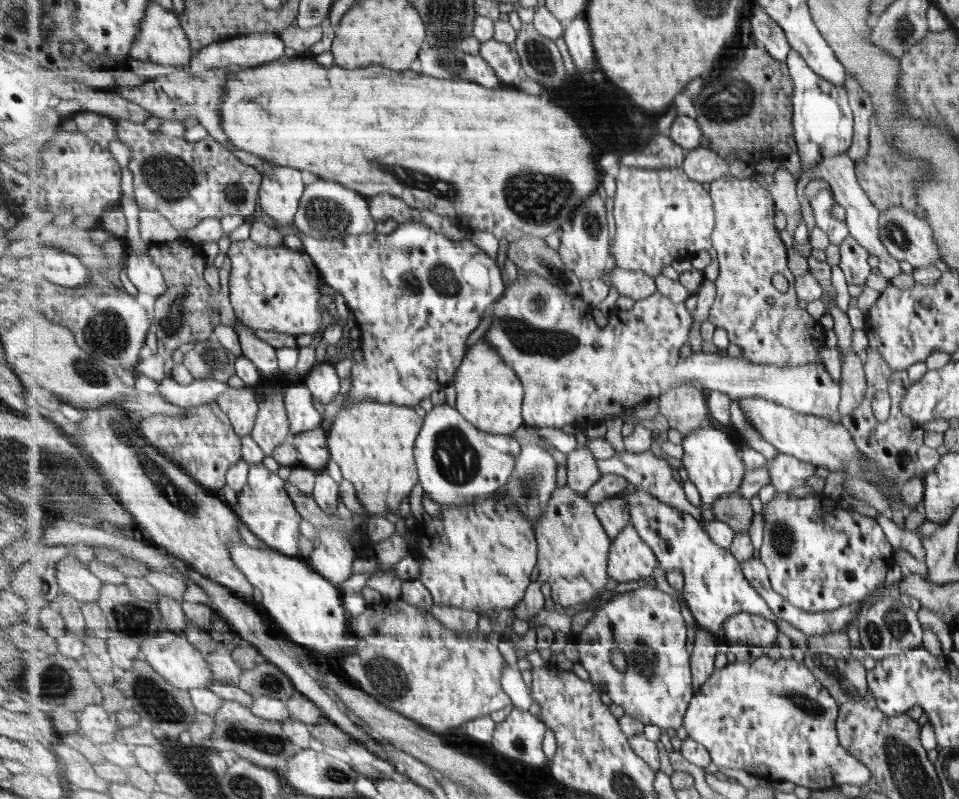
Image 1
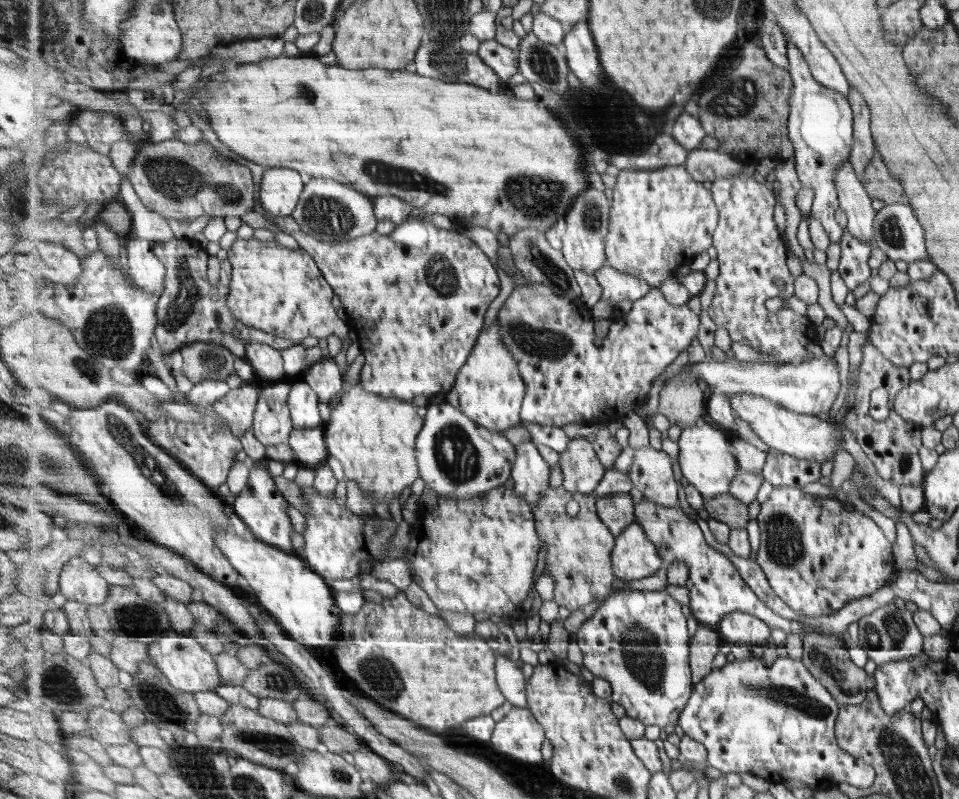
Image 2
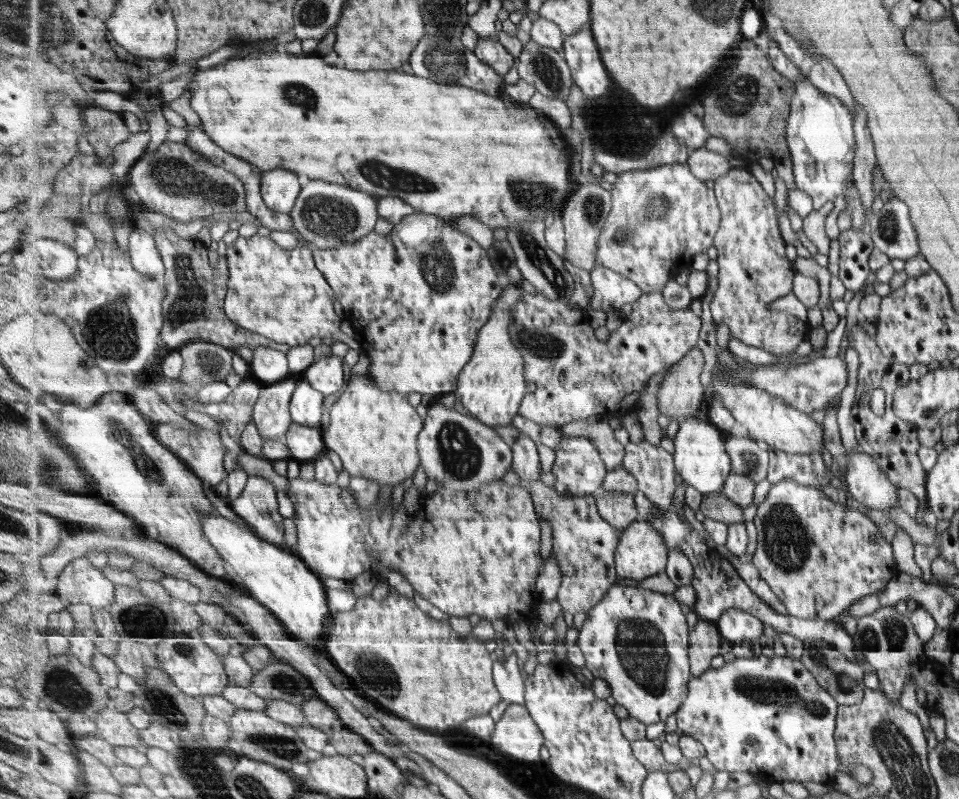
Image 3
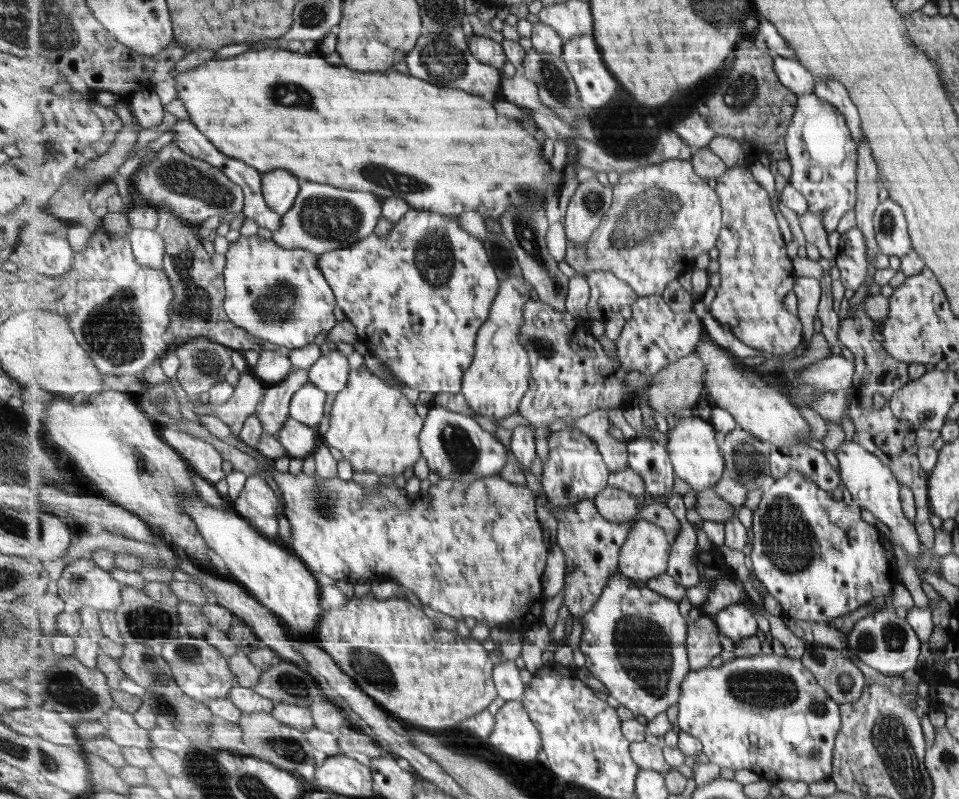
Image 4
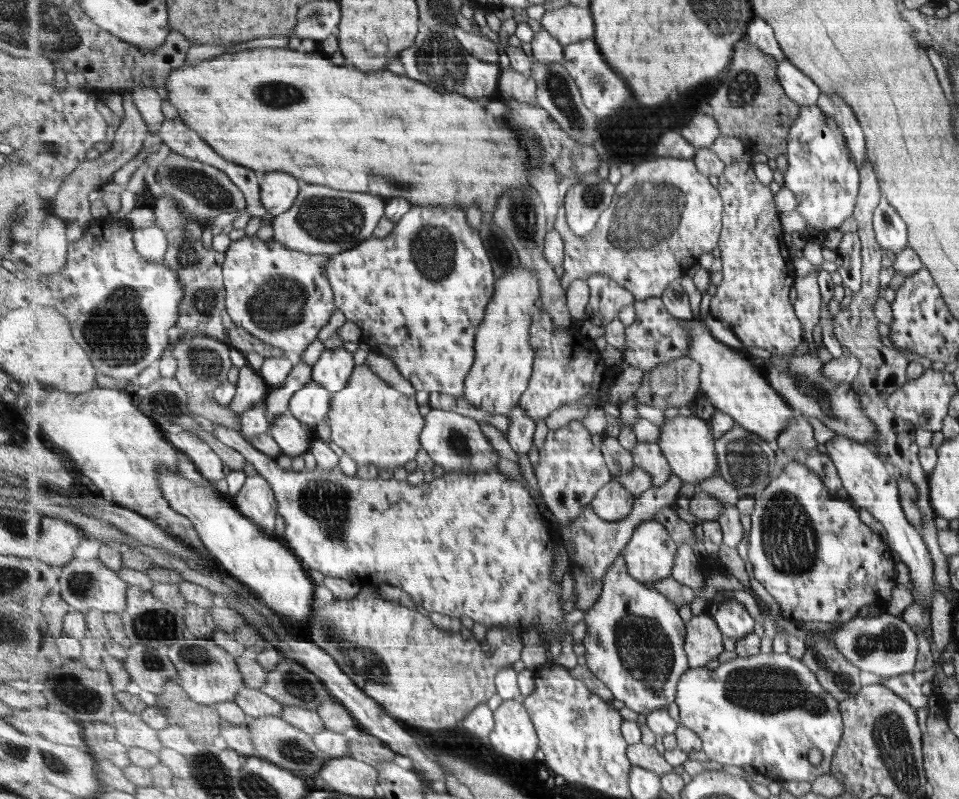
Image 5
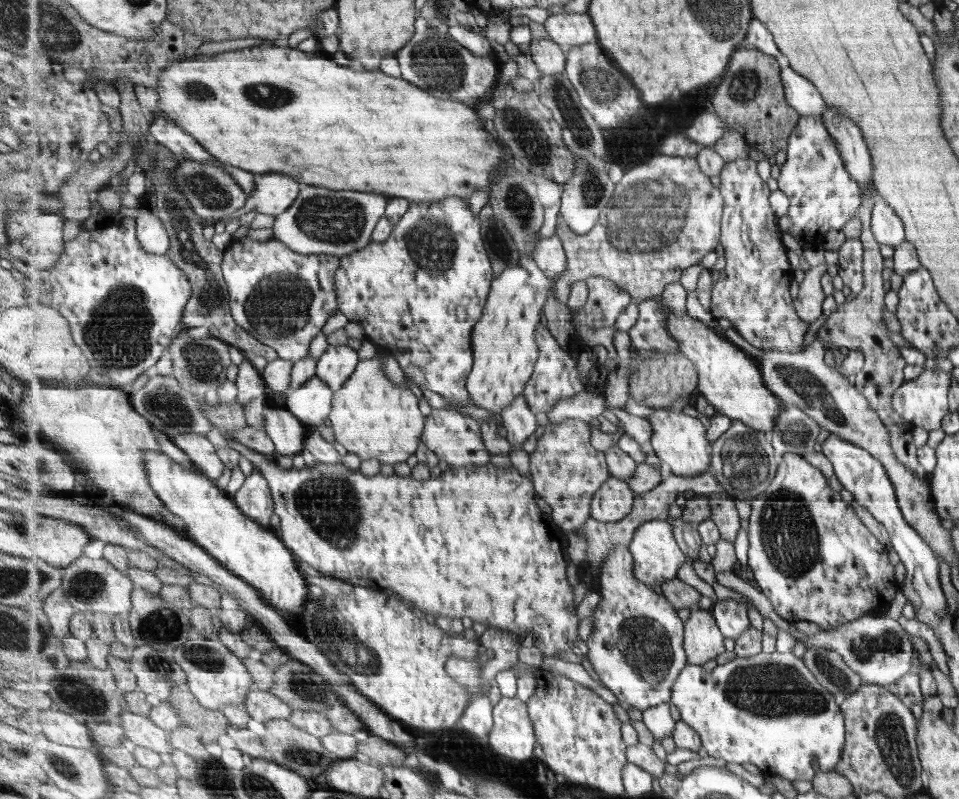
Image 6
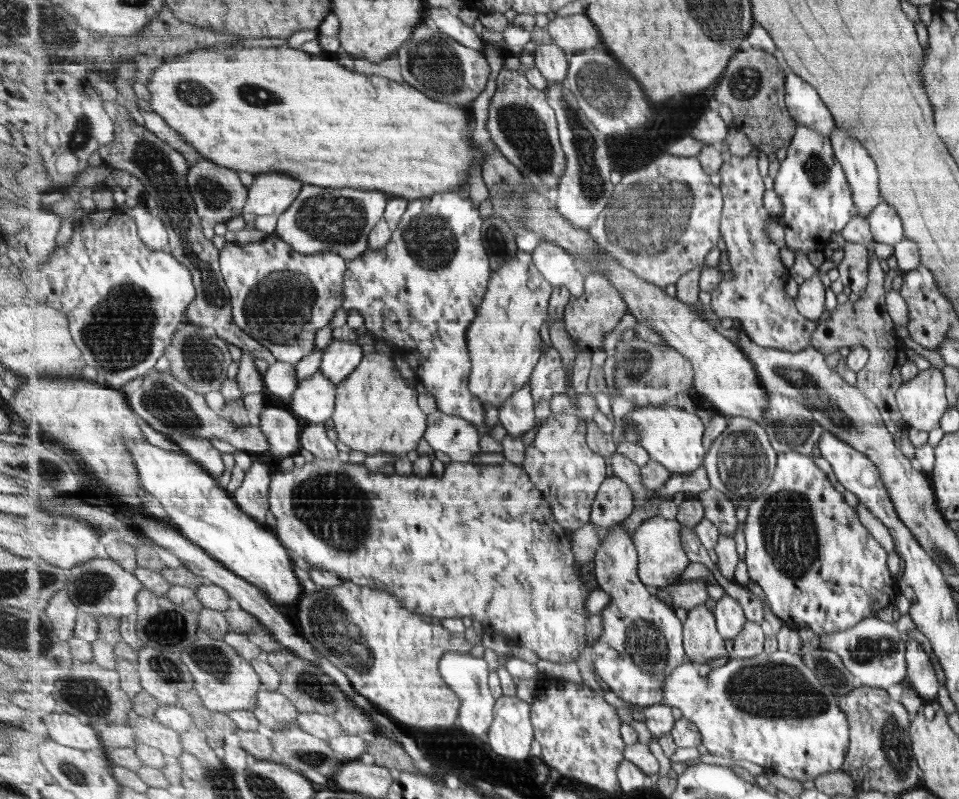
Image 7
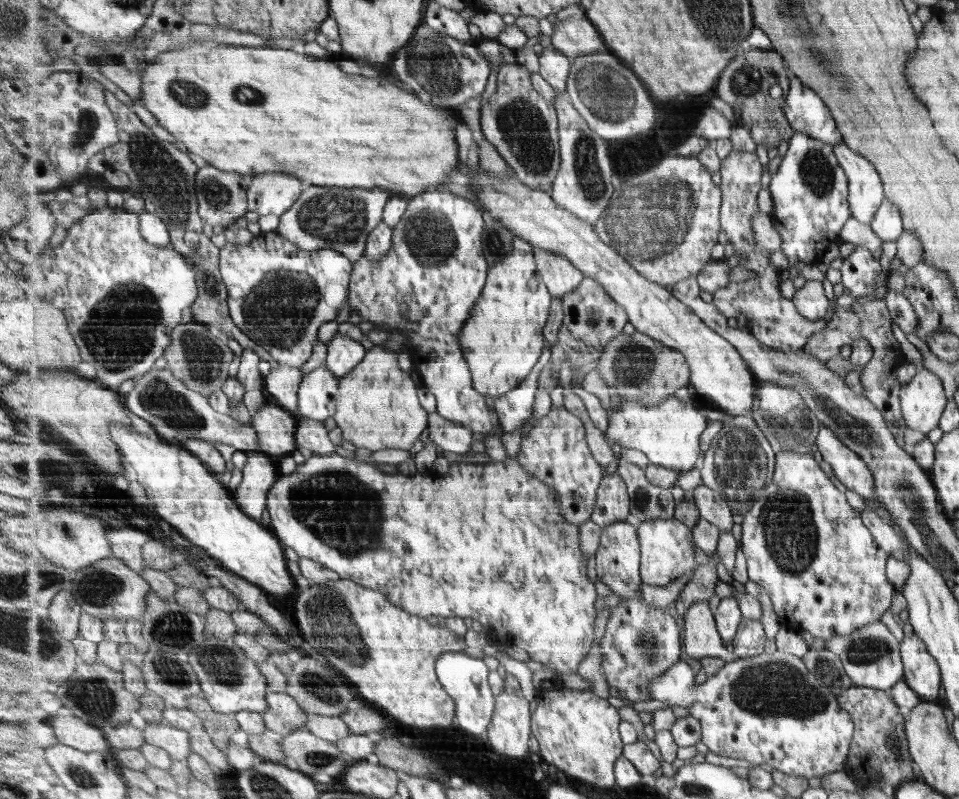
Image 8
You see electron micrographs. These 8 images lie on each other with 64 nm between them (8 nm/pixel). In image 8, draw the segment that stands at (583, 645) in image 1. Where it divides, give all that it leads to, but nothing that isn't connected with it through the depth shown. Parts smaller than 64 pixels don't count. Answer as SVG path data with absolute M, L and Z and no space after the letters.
M630 519L602 530L601 547L596 553L596 572L601 582L623 599L623 605L615 607L609 617L600 652L606 682L629 701L649 702L653 700L649 689L651 682L681 661L684 640L681 640L677 620L665 609L649 605L642 596L642 551L637 524Z

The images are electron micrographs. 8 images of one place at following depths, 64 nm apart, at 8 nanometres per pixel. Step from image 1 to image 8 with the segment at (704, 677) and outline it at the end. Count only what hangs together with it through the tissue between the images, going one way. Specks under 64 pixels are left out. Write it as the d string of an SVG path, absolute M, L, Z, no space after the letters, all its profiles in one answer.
M707 601L689 607L683 630L685 652L697 661L712 657L721 659L725 664L736 662L739 657L725 648L725 640L716 625L714 610Z

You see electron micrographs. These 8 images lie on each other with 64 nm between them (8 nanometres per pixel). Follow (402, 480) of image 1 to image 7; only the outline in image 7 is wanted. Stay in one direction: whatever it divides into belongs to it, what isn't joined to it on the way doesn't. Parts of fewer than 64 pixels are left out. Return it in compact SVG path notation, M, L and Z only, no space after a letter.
M378 347L378 349L364 356L364 360L357 366L355 372L337 385L336 409L332 416L334 429L338 438L352 450L360 450L366 456L387 453L397 456L397 459L407 456L409 452L417 450L419 442L423 440L428 429L428 414L425 414L417 404L417 392L401 377L393 362L393 351Z

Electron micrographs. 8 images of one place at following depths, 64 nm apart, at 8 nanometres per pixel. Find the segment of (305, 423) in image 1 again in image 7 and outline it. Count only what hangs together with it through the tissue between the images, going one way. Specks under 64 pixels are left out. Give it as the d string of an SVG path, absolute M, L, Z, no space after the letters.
M323 372L298 383L288 408L304 423L327 422L335 414L337 385Z

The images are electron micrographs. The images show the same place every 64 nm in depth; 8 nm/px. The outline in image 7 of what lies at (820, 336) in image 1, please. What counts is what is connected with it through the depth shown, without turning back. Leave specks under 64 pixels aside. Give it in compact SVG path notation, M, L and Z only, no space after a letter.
M731 156L723 163L720 171L722 182L720 190L724 193L724 212L722 213L721 232L728 250L728 258L733 278L721 281L721 284L711 292L711 309L719 319L731 319L736 327L747 332L753 342L759 346L798 353L812 344L811 336L817 330L815 321L808 320L800 313L794 298L789 297L788 282L791 278L789 268L781 260L781 248L767 234L769 219L773 219L765 208L765 180L759 174L757 157Z

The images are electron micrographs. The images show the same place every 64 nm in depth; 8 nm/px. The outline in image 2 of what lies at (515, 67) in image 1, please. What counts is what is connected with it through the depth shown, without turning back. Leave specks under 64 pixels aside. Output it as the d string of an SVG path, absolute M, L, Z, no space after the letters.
M496 39L483 40L477 53L485 64L495 70L503 83L520 72L519 52L505 47Z

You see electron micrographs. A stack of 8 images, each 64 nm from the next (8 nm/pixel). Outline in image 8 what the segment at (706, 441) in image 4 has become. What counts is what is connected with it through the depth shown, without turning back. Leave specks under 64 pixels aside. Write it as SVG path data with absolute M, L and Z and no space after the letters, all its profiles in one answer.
M671 396L657 405L622 398L616 409L607 410L607 430L603 432L607 443L619 444L622 449L645 452L651 463L685 472L695 469L701 456L701 436L709 426L709 419L699 412L693 402L682 402Z

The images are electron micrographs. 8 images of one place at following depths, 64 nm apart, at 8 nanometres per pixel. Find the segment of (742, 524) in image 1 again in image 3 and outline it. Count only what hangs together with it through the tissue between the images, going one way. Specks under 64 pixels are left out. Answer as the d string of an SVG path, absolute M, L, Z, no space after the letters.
M723 492L703 495L700 504L700 510L706 518L727 525L745 523L743 509L743 506L731 501Z

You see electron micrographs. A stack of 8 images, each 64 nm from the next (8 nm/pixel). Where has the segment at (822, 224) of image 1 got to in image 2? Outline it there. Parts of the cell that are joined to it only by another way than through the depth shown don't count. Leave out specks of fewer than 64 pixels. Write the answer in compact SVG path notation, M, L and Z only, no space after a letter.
M788 40L789 71L793 74L794 93L792 94L789 120L789 137L795 147L795 169L801 185L812 188L814 191L811 212L821 220L825 226L827 236L832 243L840 243L845 234L845 228L837 220L837 211L841 208L840 195L836 190L836 170L841 169L841 163L849 161L854 145L854 111L845 94L822 86L812 74L803 51L795 43Z

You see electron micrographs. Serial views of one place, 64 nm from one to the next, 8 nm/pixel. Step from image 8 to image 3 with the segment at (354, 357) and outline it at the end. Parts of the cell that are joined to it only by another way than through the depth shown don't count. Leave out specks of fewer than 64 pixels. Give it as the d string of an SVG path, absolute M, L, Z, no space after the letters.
M331 354L321 357L303 373L303 377L329 401L329 397L341 392L345 386L343 358Z

